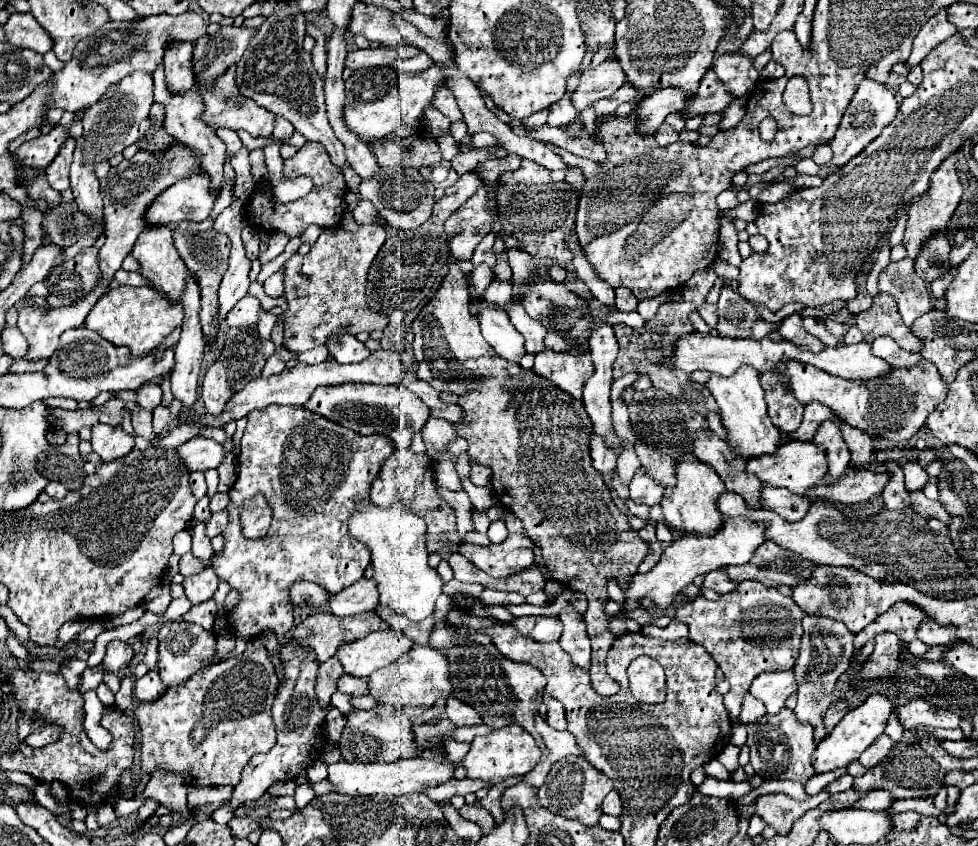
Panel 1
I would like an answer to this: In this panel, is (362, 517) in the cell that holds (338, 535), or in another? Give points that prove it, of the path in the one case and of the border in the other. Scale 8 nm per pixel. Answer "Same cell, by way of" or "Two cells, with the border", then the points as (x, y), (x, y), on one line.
Two cells, with the border (369, 498), (358, 498), (356, 500), (356, 509), (349, 519), (348, 530), (357, 541), (363, 543), (369, 550), (371, 565)

